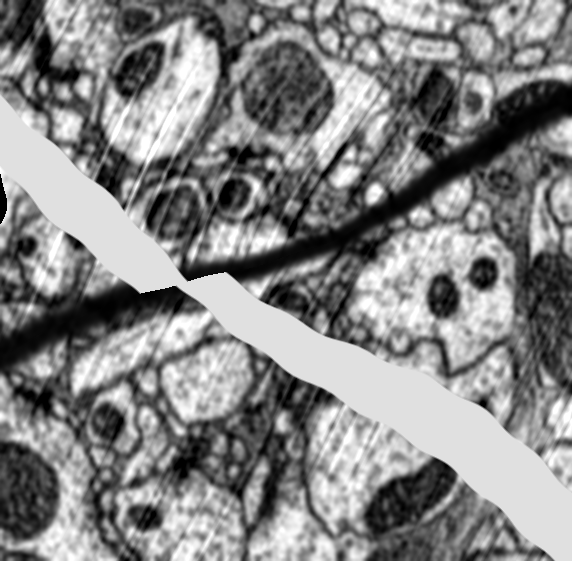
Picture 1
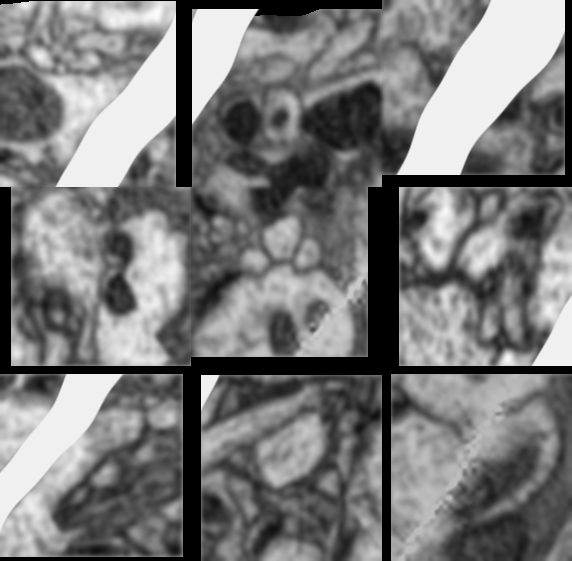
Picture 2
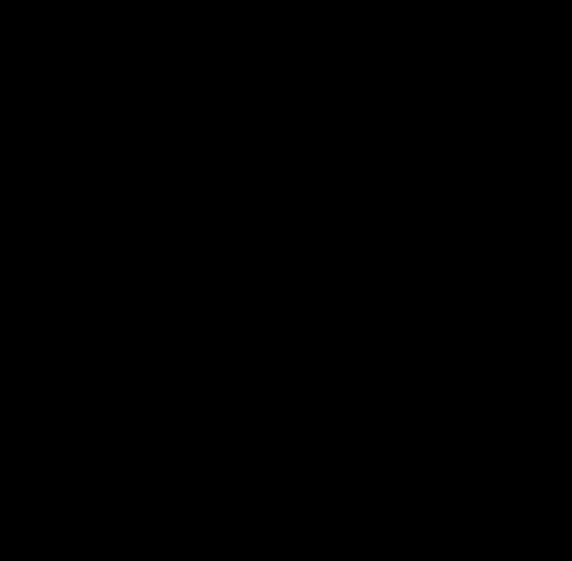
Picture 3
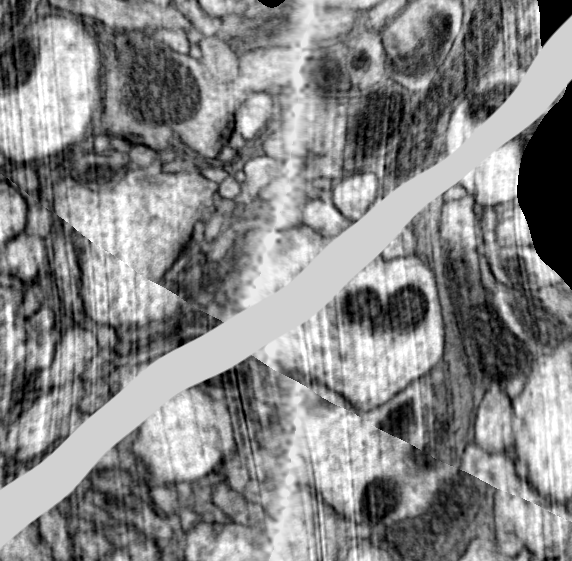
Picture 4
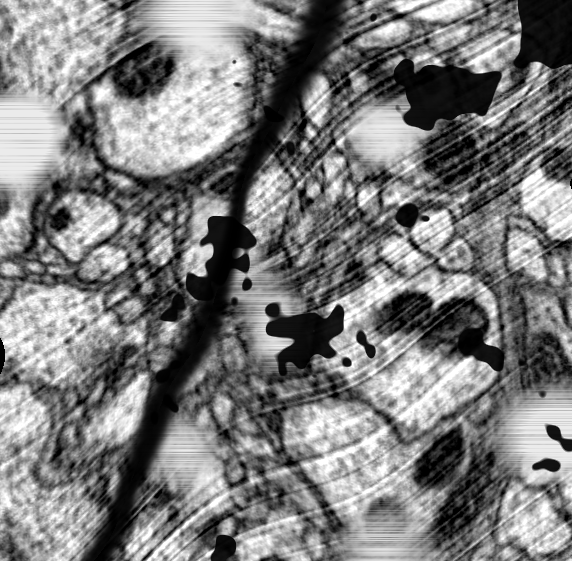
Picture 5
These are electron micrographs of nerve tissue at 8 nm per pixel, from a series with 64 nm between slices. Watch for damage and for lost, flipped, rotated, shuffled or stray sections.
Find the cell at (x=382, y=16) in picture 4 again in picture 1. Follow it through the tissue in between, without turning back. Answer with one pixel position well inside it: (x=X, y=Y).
(x=548, y=12)

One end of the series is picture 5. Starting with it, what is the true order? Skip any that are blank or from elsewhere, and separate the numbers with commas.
5, 4, 2, 1

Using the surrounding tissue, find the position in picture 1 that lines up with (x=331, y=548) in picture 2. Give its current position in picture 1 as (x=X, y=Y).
(x=254, y=505)

